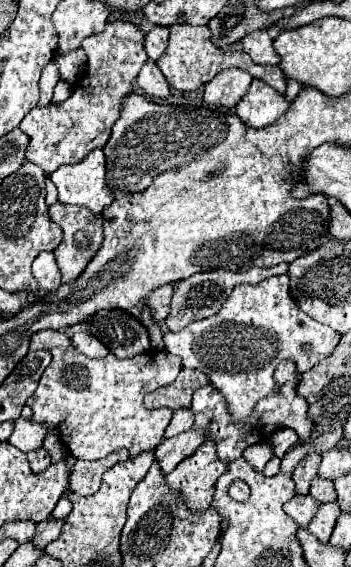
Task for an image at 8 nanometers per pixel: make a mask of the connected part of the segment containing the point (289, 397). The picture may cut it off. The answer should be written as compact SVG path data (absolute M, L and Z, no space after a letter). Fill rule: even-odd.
M283 360L277 370L275 370L275 392L271 396L265 396L255 404L255 412L247 420L231 420L231 414L227 414L227 402L219 392L215 392L213 384L207 384L199 388L193 396L191 410L195 414L195 428L207 430L209 438L217 444L217 452L221 460L237 460L243 456L243 450L251 444L265 442L269 434L281 430L281 428L291 428L297 432L299 442L305 442L311 436L313 422L307 418L307 402L297 394L297 366L293 360Z

